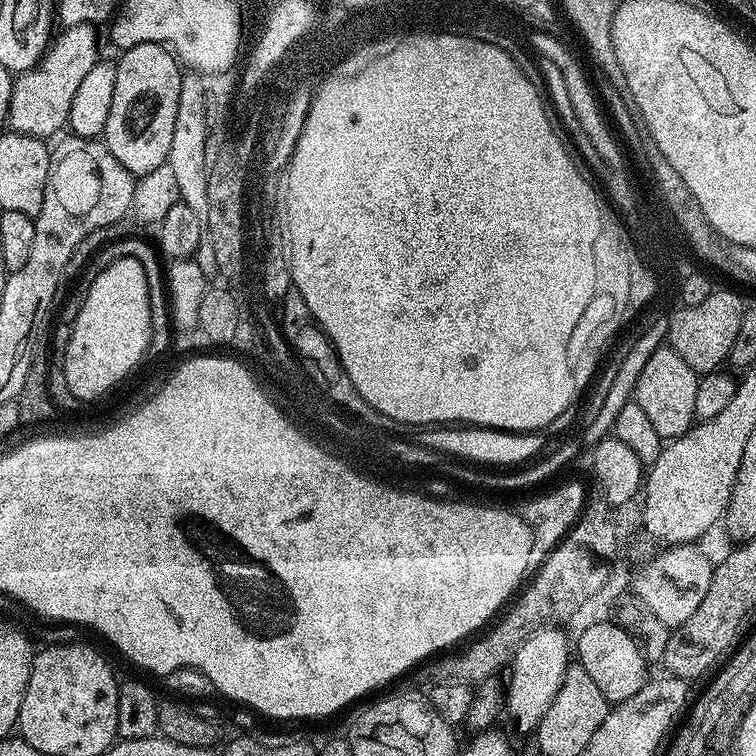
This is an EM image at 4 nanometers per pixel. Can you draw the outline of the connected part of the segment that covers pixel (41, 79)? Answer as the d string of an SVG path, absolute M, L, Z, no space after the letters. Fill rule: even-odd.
M70 24L61 27L51 37L44 56L30 70L19 73L12 81L12 93L10 94L10 106L8 107L7 127L14 132L21 132L23 136L39 136L41 138L55 137L61 127L68 123L70 114L70 102L74 102L74 93L78 90L82 78L90 74L90 70L98 63L96 56L96 32L91 24Z

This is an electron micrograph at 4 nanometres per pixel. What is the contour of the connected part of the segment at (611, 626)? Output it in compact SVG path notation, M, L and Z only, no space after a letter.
M615 622L592 624L589 628L582 629L580 637L574 640L574 656L612 706L634 697L650 676L650 664L644 659L642 650L632 636L619 628Z

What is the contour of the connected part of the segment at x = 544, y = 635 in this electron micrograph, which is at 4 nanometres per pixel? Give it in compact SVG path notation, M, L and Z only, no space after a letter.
M560 626L538 630L512 658L510 671L507 673L508 680L506 679L506 716L516 723L520 732L535 733L540 719L546 714L546 710L550 710L550 702L554 702L554 694L558 694L558 686L562 686L564 672L570 663L570 640L564 637L564 631Z

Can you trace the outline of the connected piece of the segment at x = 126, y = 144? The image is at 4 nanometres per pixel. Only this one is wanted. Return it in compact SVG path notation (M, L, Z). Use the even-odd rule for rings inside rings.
M139 44L123 49L119 55L120 60L115 61L114 99L110 102L102 142L133 177L141 178L168 159L174 118L178 118L181 65L162 44Z

